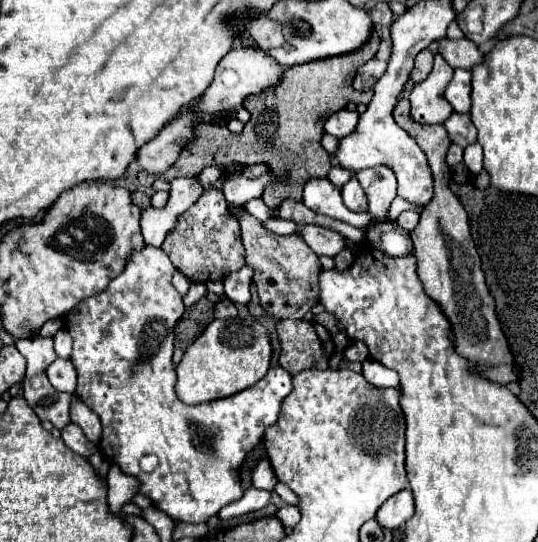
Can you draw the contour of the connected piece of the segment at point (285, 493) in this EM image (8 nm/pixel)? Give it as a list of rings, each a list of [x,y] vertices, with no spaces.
[[[278,482],[274,490],[278,492],[278,496],[280,496],[280,498],[282,498],[286,504],[294,504],[294,506],[298,504],[298,496],[296,496],[296,494],[294,494],[294,492],[292,492],[292,490],[286,486],[286,484],[280,484],[280,482]]]

